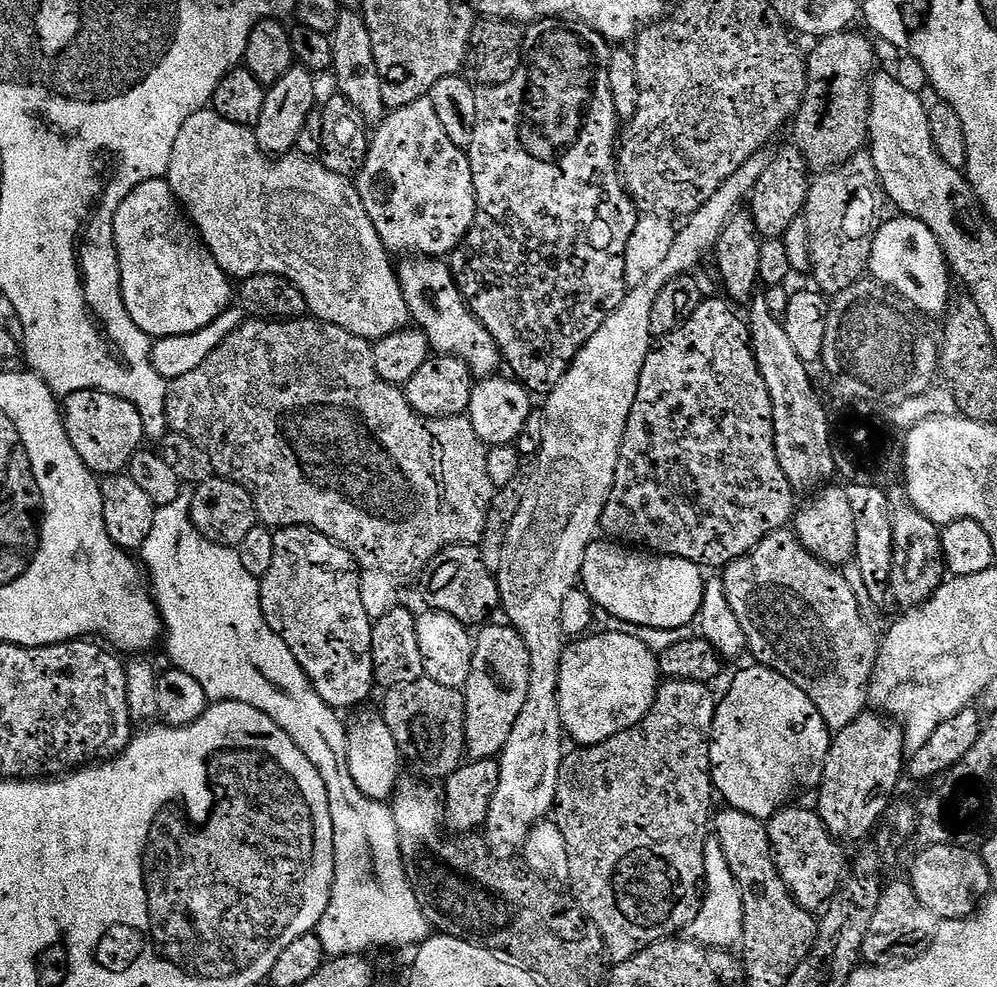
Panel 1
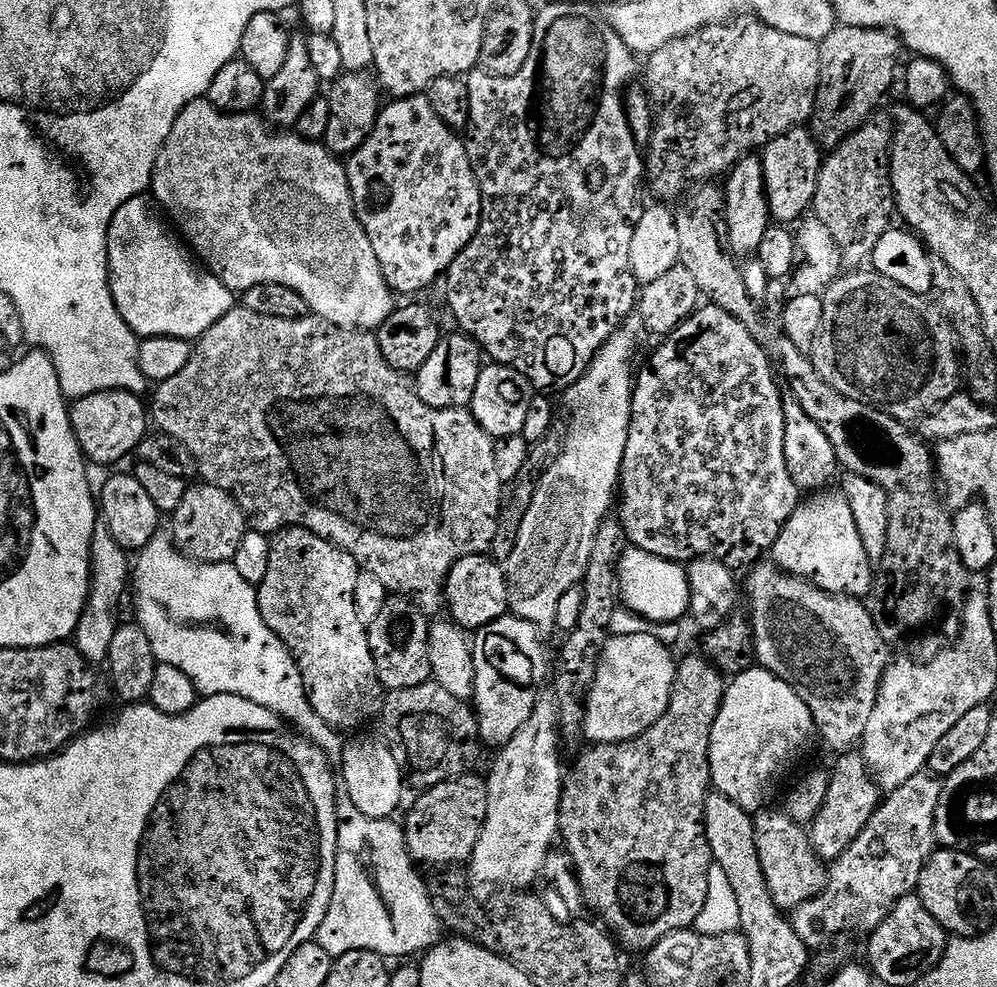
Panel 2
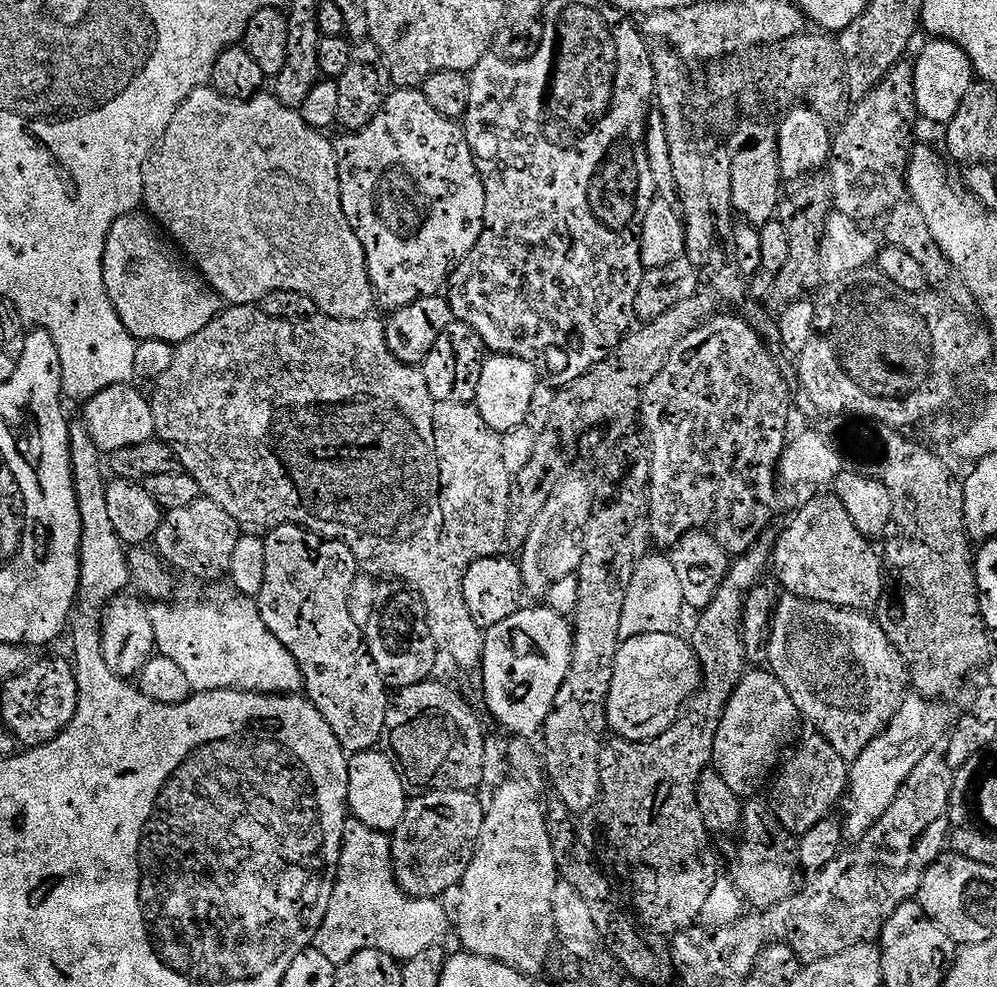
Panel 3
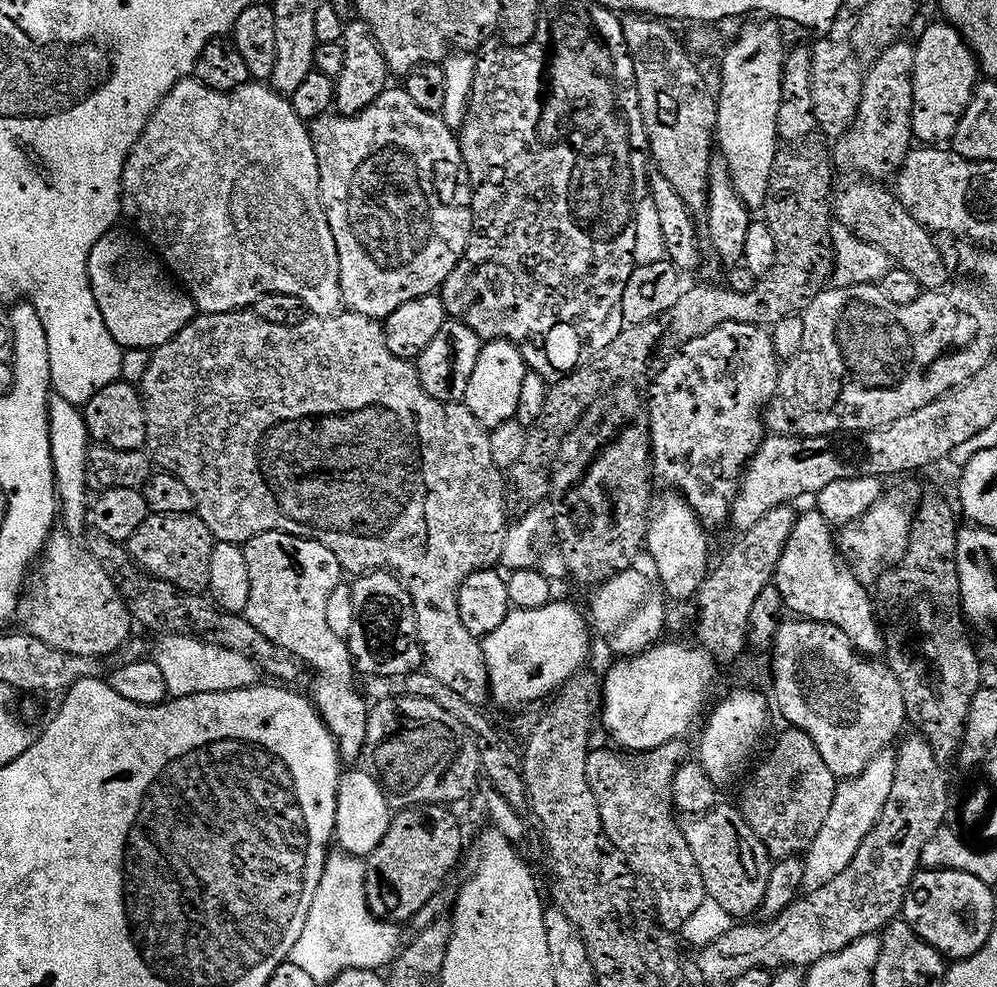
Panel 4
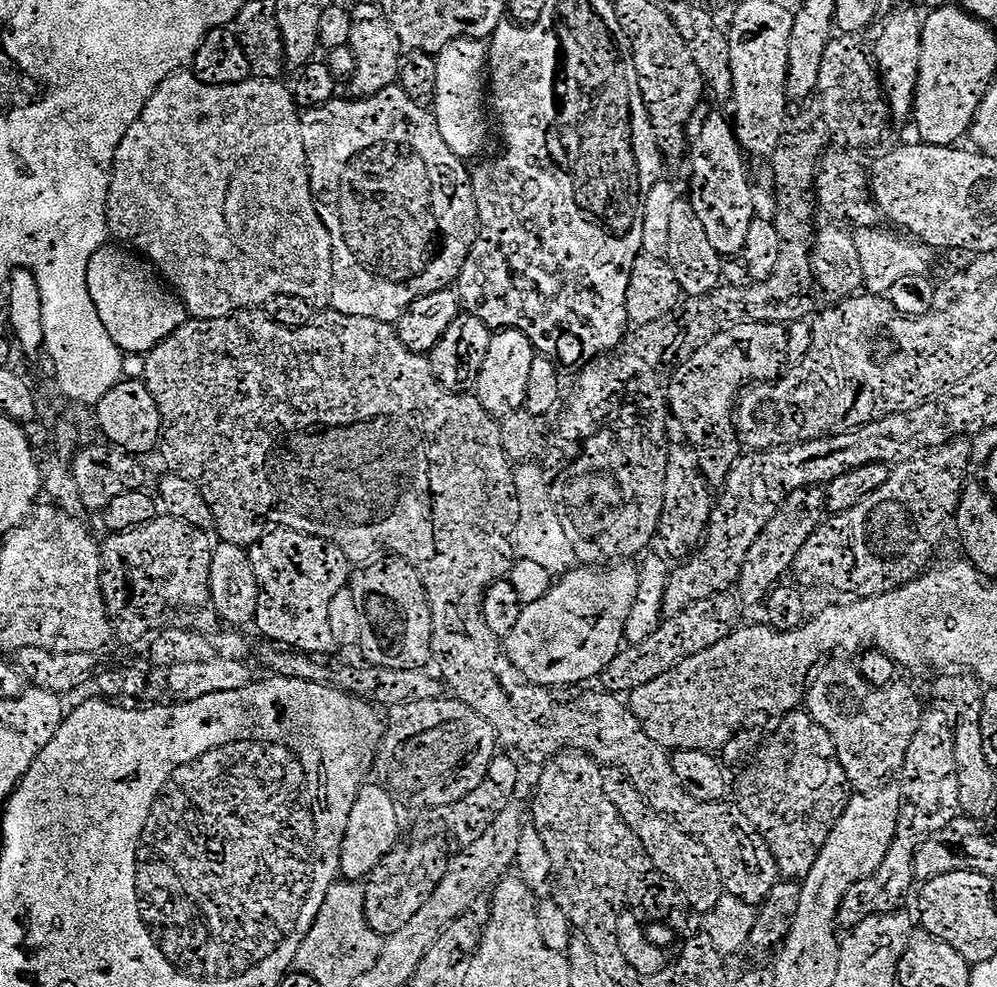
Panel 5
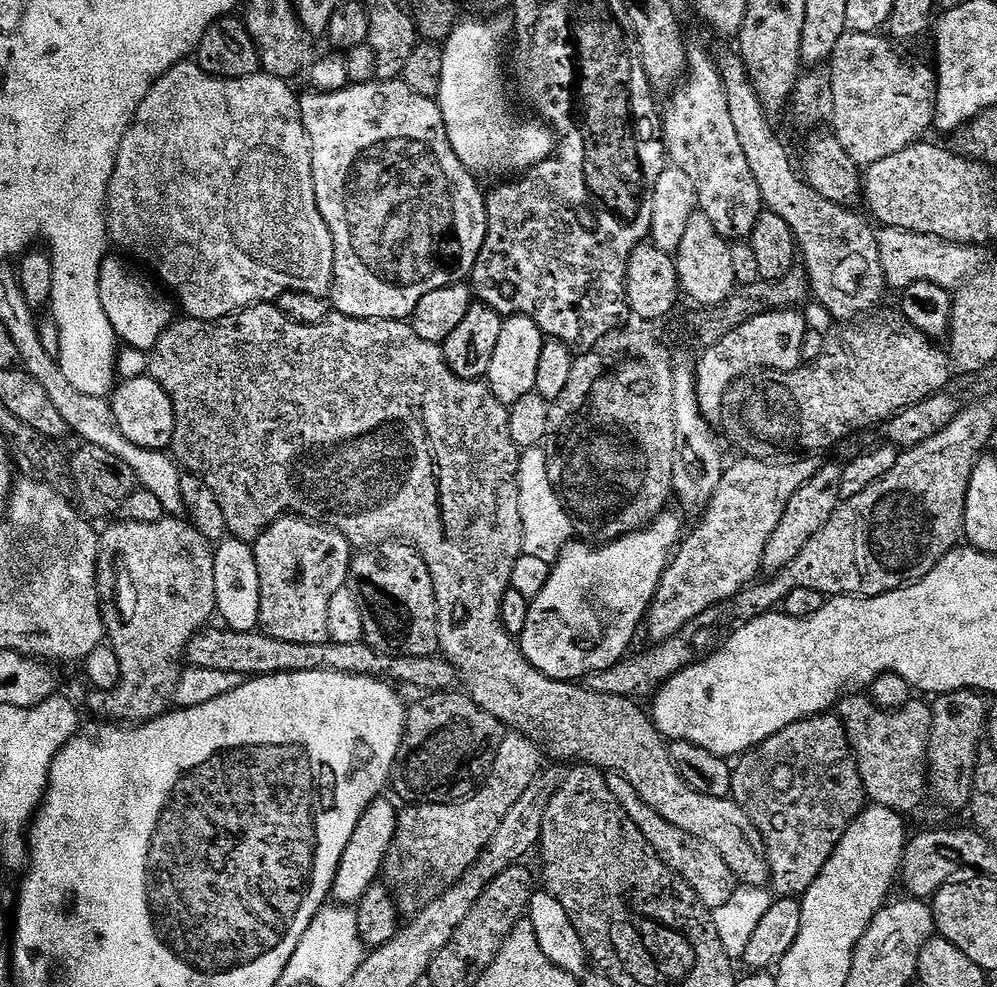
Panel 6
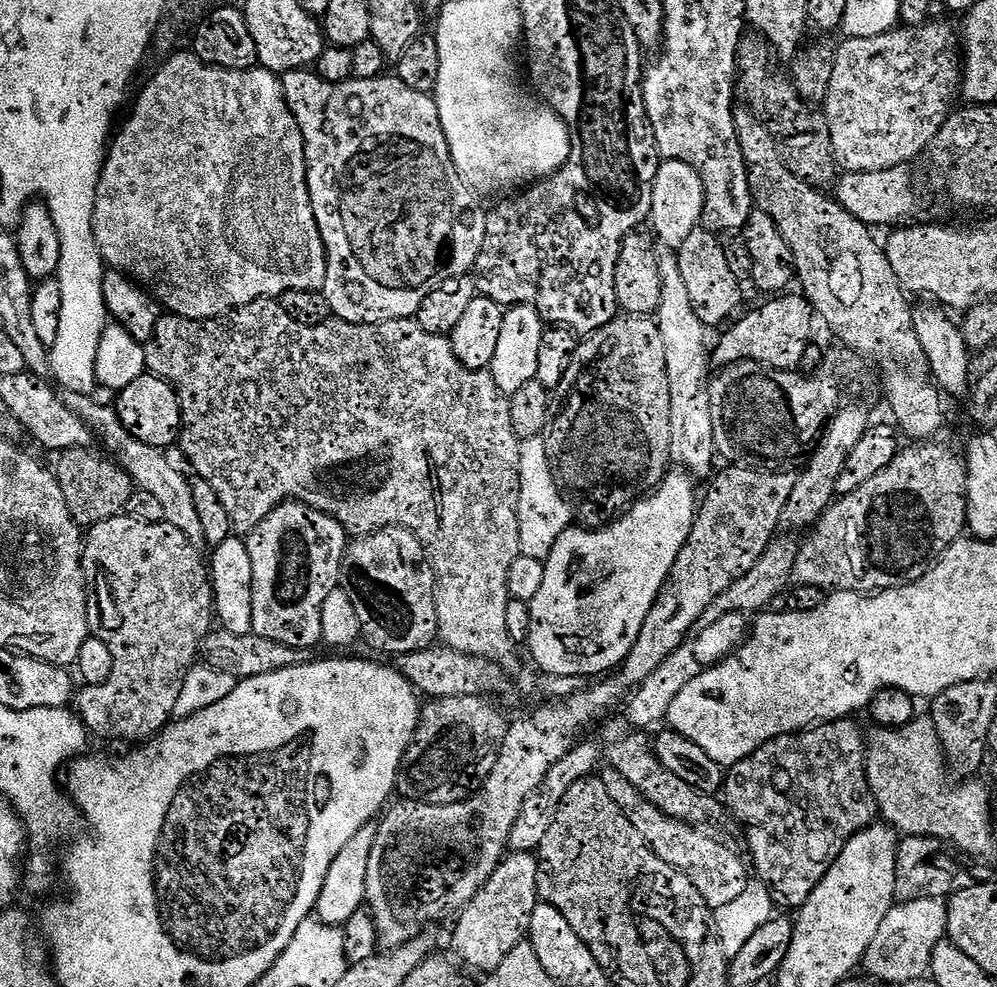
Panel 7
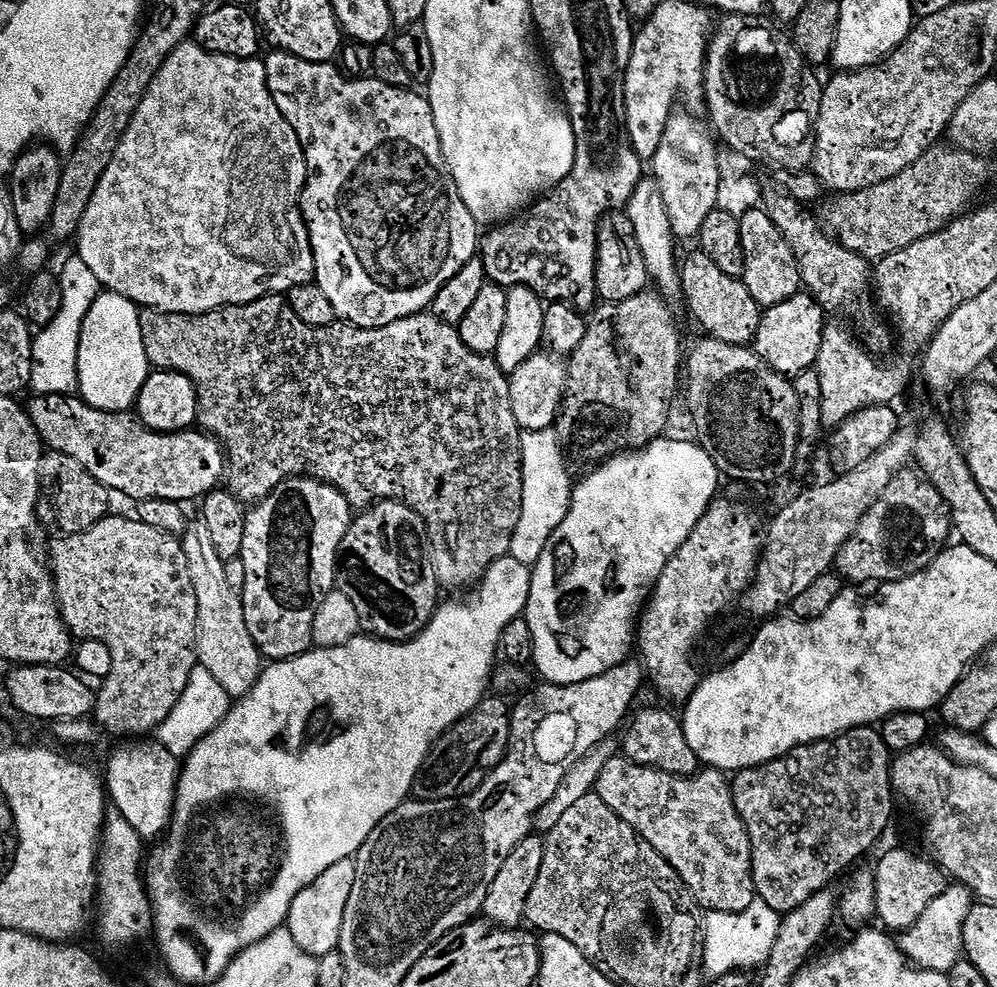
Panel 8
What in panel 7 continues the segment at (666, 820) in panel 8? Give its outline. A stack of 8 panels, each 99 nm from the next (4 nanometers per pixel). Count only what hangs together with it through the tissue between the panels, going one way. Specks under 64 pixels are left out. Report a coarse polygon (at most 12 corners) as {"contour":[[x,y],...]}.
{"contour":[[615,768],[610,798],[715,910],[750,883],[730,845],[667,816]]}

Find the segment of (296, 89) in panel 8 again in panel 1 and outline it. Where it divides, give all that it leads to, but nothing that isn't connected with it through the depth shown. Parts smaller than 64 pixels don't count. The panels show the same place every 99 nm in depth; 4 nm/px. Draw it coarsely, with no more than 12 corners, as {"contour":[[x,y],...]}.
{"contour":[[427,98],[391,109],[354,183],[389,253],[472,228],[468,153]]}

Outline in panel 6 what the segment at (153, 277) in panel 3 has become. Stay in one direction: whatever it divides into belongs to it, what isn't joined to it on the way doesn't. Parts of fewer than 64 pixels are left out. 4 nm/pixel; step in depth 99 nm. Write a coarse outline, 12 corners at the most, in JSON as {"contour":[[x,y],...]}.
{"contour":[[105,255],[98,290],[121,345],[151,353],[173,301]]}

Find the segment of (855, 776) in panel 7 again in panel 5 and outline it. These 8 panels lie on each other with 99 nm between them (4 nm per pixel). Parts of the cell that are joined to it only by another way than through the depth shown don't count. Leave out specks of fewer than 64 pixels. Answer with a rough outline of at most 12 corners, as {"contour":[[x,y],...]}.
{"contour":[[784,721],[734,803],[785,881],[810,874],[850,799],[830,734]]}

